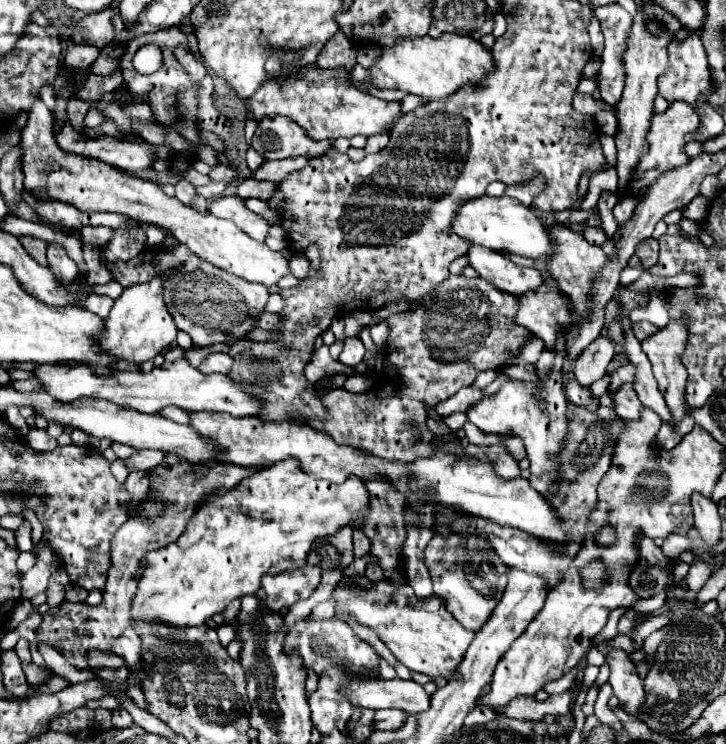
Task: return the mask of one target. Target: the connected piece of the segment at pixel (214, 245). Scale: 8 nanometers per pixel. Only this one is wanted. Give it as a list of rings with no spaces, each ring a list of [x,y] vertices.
[[[41,99],[31,105],[27,127],[21,133],[21,163],[25,173],[25,191],[29,191],[35,199],[63,201],[81,211],[119,213],[141,223],[163,227],[201,259],[265,287],[271,287],[283,275],[289,275],[289,261],[283,257],[283,253],[275,253],[265,243],[253,241],[233,221],[199,213],[183,205],[177,197],[167,197],[159,185],[125,177],[119,173],[119,169],[103,161],[61,151],[53,137],[53,113]]]

